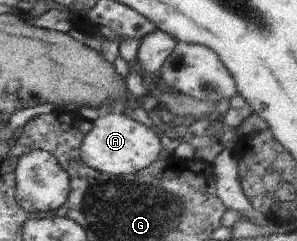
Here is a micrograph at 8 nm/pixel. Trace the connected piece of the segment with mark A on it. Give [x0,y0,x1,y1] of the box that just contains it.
[80,111,162,176]

